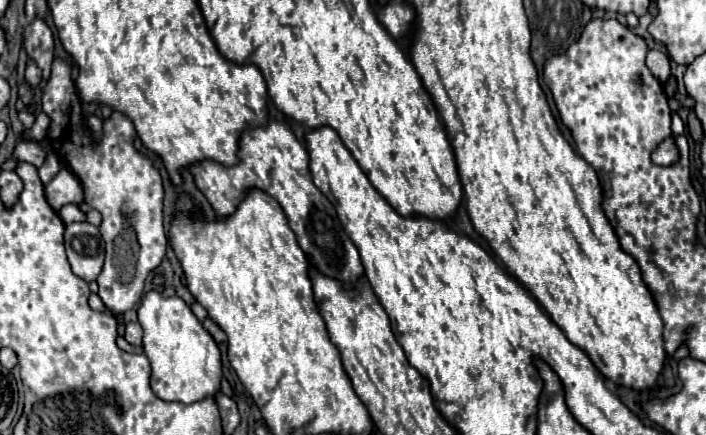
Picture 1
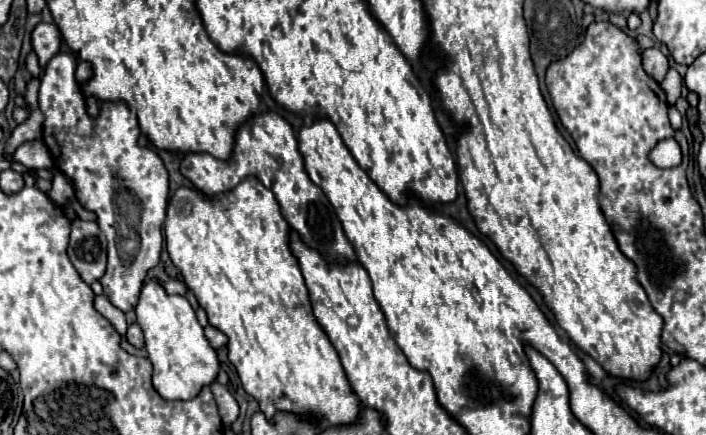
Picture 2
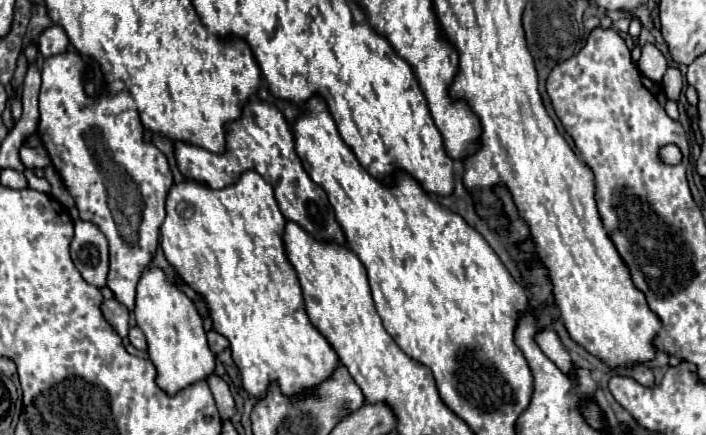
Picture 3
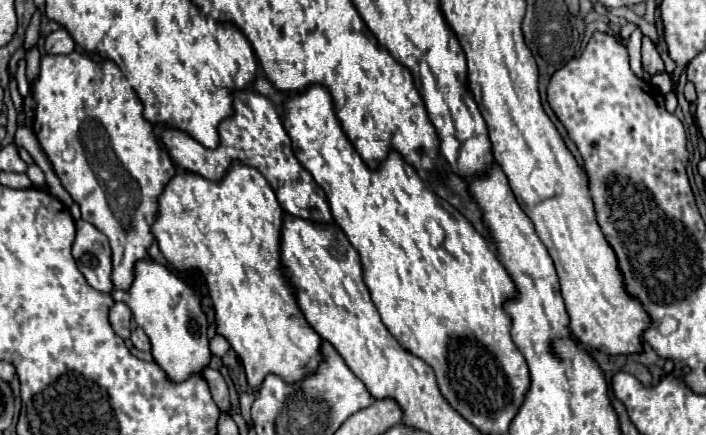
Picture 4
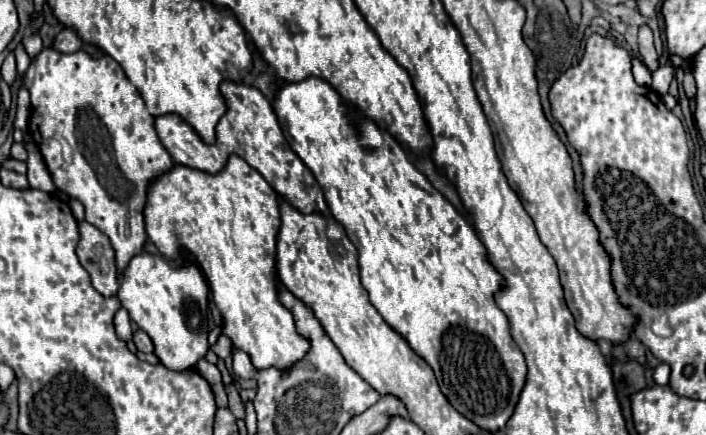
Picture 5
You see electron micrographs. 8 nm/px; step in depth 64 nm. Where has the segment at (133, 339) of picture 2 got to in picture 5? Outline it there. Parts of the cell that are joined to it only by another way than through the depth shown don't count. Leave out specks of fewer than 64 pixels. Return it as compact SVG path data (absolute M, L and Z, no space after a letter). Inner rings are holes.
M138 330L136 334L134 334L134 344L136 344L136 348L140 350L140 352L154 352L154 344L152 344L152 340L150 340L150 336L146 334L146 332L142 332L142 330Z

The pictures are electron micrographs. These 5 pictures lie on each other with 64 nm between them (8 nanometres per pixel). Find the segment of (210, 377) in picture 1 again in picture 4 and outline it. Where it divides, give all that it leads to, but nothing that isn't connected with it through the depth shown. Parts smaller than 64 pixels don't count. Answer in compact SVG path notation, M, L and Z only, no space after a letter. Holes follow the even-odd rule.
M144 258L134 264L134 280L130 288L113 290L112 298L116 302L124 302L132 310L136 324L148 334L152 342L152 356L156 364L172 380L186 380L186 376L200 374L200 370L208 366L208 320L202 310L202 294L194 278L172 272L156 260Z

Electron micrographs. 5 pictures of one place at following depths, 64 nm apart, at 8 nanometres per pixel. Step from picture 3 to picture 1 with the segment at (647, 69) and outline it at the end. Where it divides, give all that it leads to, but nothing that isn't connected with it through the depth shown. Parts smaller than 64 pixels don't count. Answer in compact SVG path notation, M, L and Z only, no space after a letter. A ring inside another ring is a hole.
M648 50L646 56L646 66L652 72L654 78L658 78L660 82L666 82L666 78L670 76L670 60L664 52L660 50Z

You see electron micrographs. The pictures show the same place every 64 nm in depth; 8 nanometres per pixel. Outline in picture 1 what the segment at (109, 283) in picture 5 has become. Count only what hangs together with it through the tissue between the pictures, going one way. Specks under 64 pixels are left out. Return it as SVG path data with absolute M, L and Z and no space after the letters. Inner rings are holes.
M74 222L66 226L64 240L74 274L86 282L96 280L104 266L104 240L100 230L88 222Z

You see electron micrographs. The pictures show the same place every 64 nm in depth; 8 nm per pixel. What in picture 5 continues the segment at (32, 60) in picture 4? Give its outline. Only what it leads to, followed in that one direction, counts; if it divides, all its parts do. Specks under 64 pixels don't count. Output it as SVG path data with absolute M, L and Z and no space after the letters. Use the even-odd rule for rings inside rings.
M40 32L28 34L22 42L24 42L24 48L26 48L26 52L28 52L30 58L34 58L42 50L42 36L40 36Z

